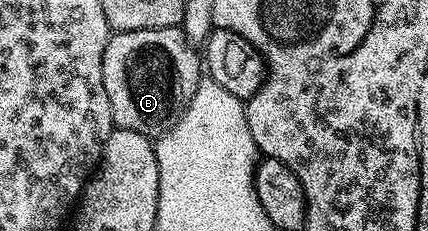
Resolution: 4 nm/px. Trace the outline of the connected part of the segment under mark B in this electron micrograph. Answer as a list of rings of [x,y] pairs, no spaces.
[[[179,26],[153,28],[152,30],[121,30],[112,33],[103,57],[103,79],[105,92],[109,95],[112,123],[120,130],[141,132],[146,138],[155,140],[166,134],[187,110],[201,81],[201,58],[191,50]]]

